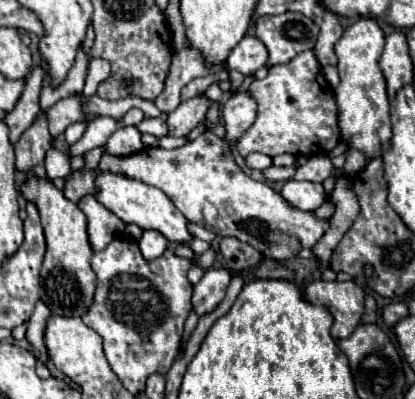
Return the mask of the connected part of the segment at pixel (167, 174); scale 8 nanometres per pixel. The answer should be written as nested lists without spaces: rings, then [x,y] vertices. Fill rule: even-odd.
[[[214,81],[206,89],[206,97],[212,99],[214,105],[206,113],[208,129],[198,139],[178,149],[146,147],[140,153],[134,153],[128,157],[116,157],[116,155],[104,153],[98,169],[102,171],[112,169],[114,173],[124,173],[126,177],[140,179],[152,187],[158,187],[170,197],[174,207],[188,221],[198,223],[220,237],[226,237],[226,235],[236,237],[238,241],[258,249],[262,257],[288,261],[298,257],[302,249],[312,249],[328,231],[330,221],[318,217],[312,211],[296,209],[266,183],[250,179],[234,163],[234,157],[228,145],[224,143],[224,139],[216,137],[210,131],[210,127],[220,121],[218,103],[222,99],[222,89],[218,81]]]

